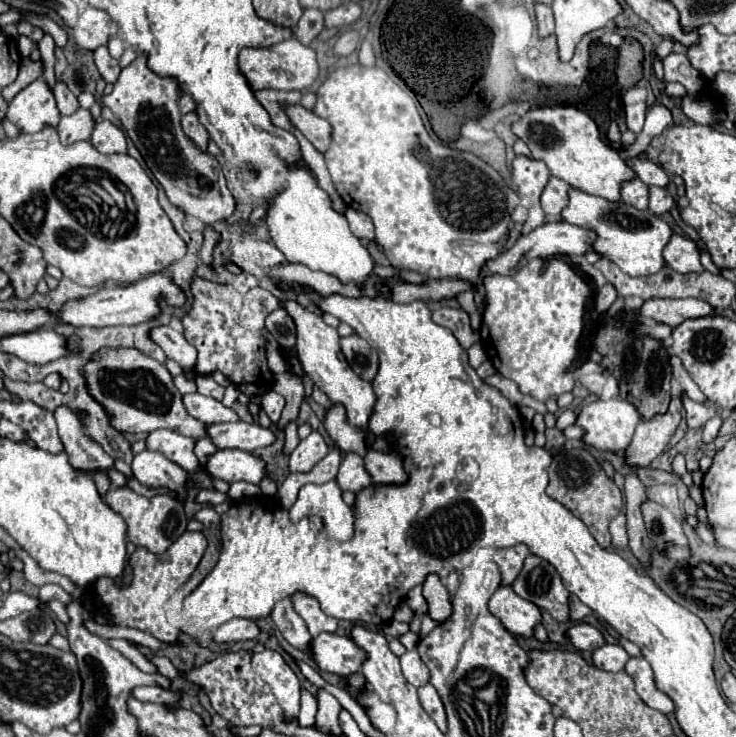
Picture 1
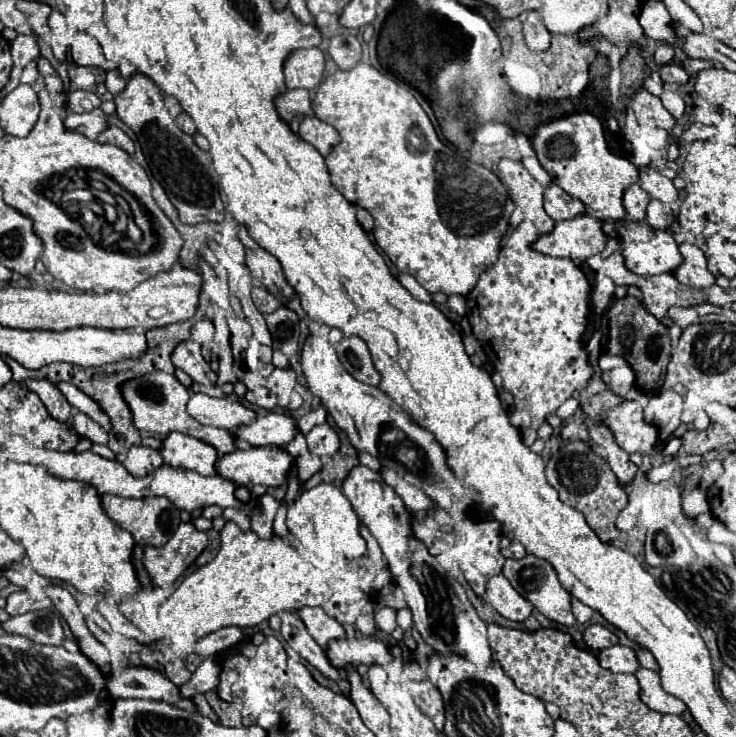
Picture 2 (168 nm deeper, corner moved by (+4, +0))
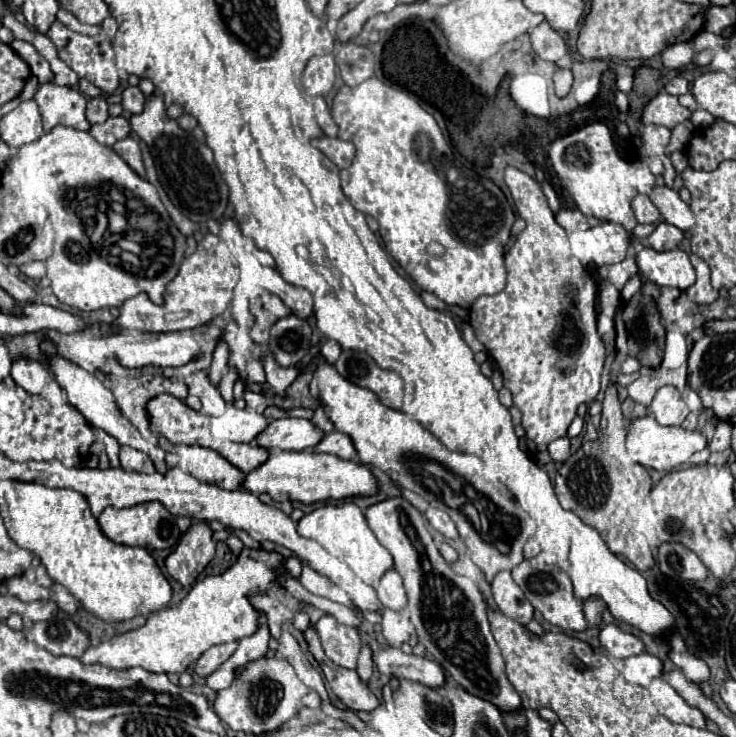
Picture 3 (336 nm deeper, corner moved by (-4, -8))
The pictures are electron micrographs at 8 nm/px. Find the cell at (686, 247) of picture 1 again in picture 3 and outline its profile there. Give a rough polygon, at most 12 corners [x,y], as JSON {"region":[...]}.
{"region":[[690,255],[698,279],[686,291],[690,301],[710,305],[718,291],[710,285],[710,269]]}

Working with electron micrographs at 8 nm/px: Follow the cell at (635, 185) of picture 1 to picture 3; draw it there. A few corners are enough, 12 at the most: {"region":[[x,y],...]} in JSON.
{"region":[[636,195],[632,209],[638,223],[662,219],[648,195]]}

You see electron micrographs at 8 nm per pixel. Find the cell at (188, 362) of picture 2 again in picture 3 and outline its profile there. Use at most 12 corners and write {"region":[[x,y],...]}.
{"region":[[214,385],[202,391],[202,413],[218,417],[226,411]]}

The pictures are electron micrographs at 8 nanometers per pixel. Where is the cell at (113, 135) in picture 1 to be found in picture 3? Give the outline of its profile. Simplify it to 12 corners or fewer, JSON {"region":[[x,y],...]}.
{"region":[[132,137],[114,145],[114,151],[146,179],[140,147]]}

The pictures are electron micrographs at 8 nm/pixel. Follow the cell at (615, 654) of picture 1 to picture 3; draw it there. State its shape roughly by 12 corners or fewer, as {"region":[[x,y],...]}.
{"region":[[650,653],[618,659],[616,667],[628,683],[648,687],[664,671]]}

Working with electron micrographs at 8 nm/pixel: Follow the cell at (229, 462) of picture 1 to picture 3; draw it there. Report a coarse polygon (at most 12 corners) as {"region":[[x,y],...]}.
{"region":[[272,451],[244,487],[304,505],[370,497],[356,461]]}

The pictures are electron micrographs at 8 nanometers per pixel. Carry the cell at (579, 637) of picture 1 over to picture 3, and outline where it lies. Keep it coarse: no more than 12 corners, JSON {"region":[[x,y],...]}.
{"region":[[610,623],[600,643],[612,657],[644,651],[642,639]]}

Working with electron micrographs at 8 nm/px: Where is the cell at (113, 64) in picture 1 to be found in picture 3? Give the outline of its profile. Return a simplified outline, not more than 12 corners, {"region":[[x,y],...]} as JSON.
{"region":[[138,87],[122,93],[122,107],[132,115],[144,111],[146,97]]}

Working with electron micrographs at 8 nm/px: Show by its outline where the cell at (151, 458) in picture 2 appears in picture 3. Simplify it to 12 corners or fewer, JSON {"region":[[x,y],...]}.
{"region":[[122,447],[120,463],[126,471],[156,473],[150,457]]}

